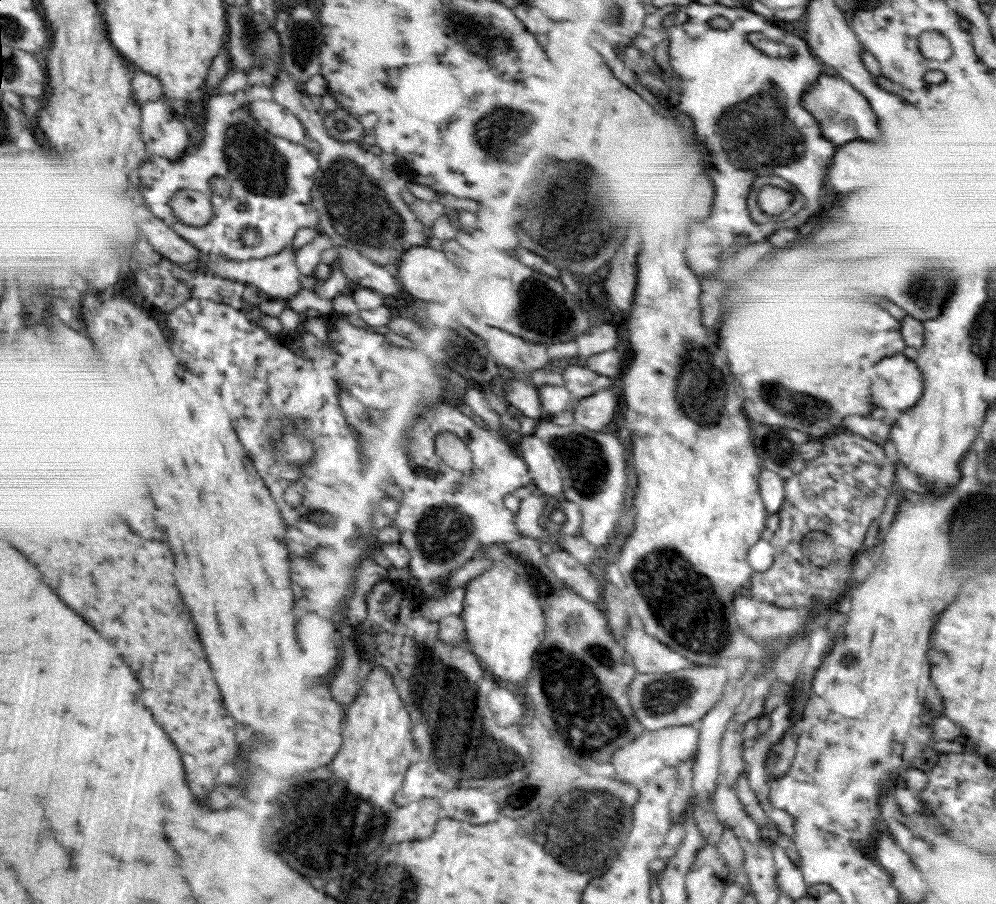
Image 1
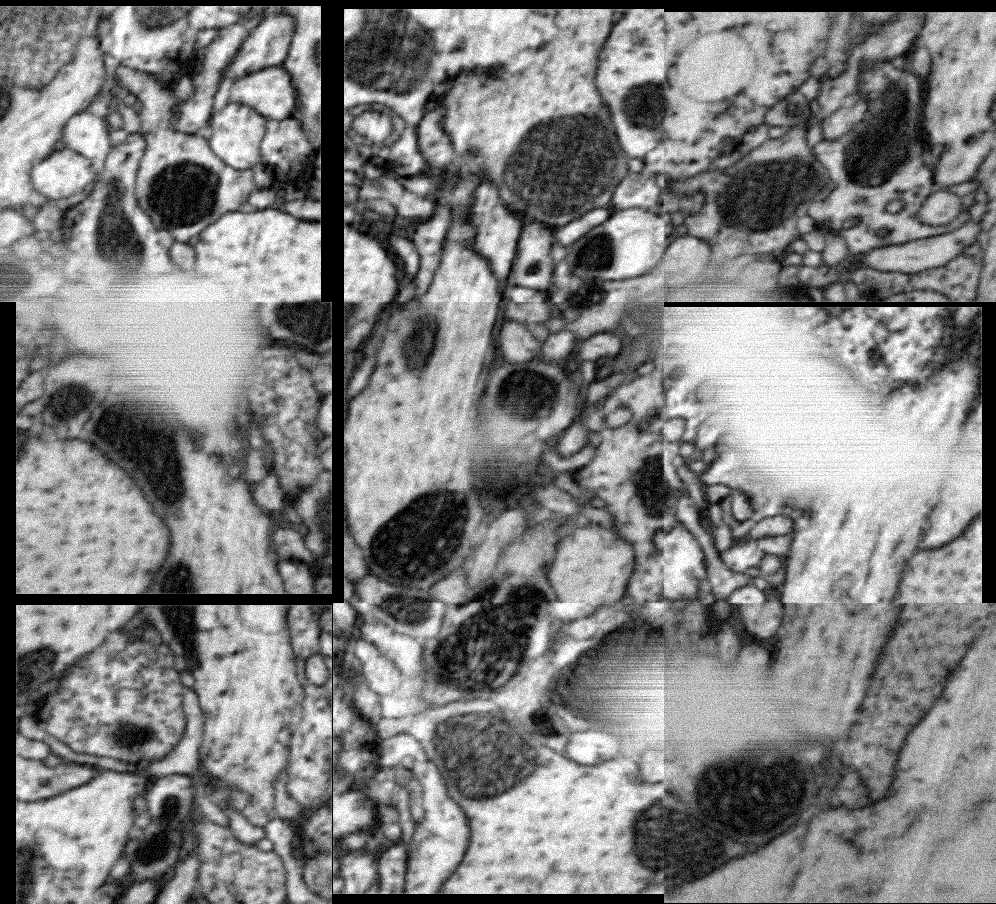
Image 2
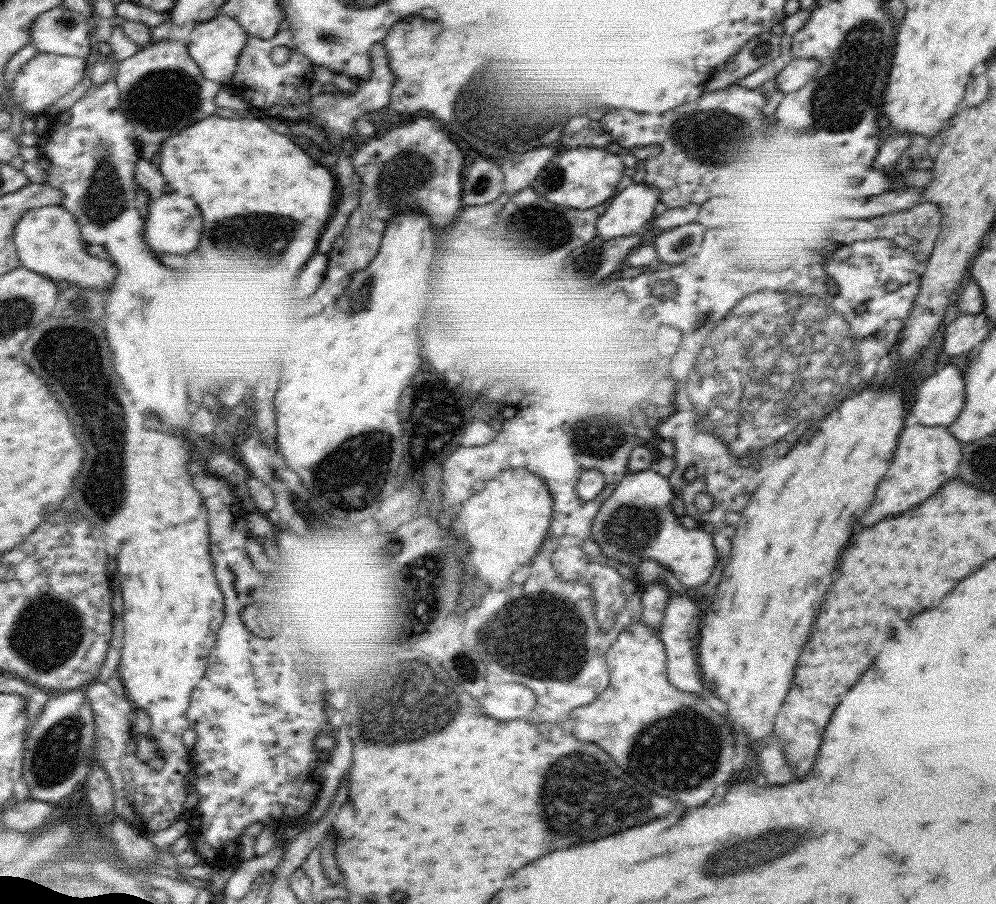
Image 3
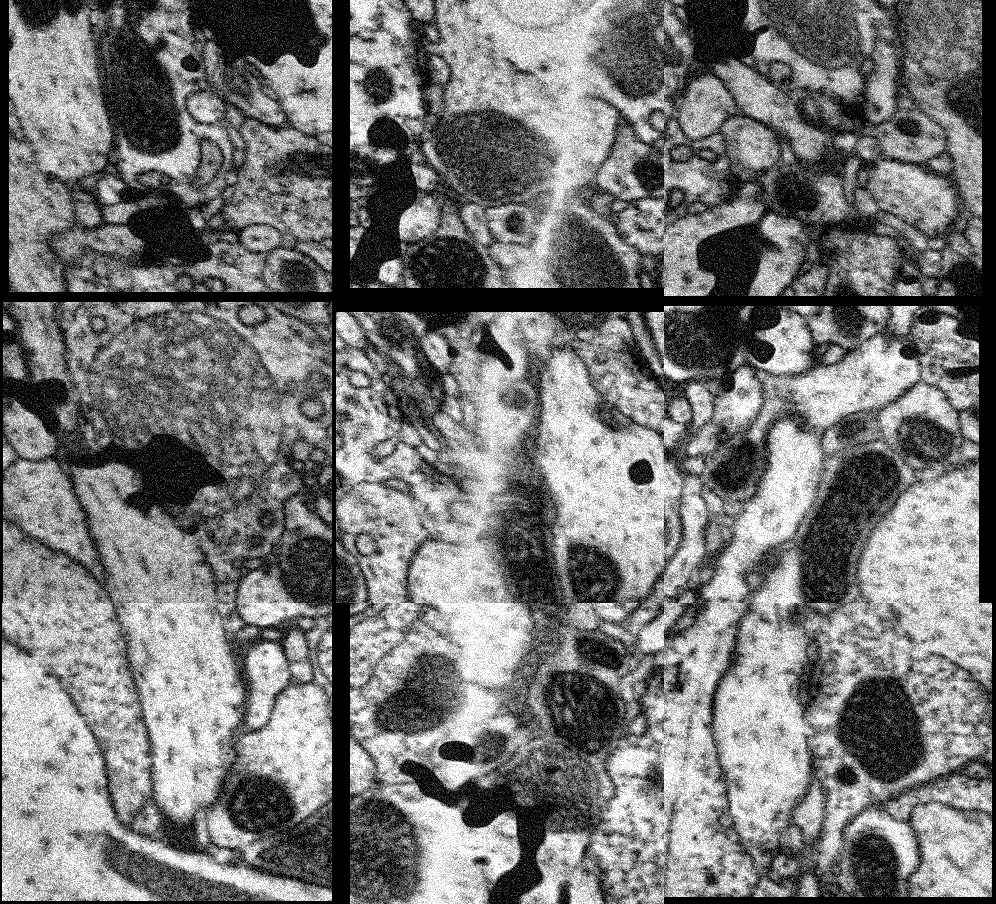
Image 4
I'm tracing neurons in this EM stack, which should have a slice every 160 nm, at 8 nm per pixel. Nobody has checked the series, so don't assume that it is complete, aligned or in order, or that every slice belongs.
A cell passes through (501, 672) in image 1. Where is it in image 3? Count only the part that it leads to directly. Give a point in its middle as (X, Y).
(511, 518)

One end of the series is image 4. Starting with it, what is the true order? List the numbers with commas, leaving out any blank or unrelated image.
4, 3, 2, 1

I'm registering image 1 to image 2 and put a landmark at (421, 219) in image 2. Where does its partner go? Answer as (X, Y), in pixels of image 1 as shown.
(716, 288)

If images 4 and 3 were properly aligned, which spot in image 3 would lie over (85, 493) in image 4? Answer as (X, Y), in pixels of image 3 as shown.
(863, 465)

